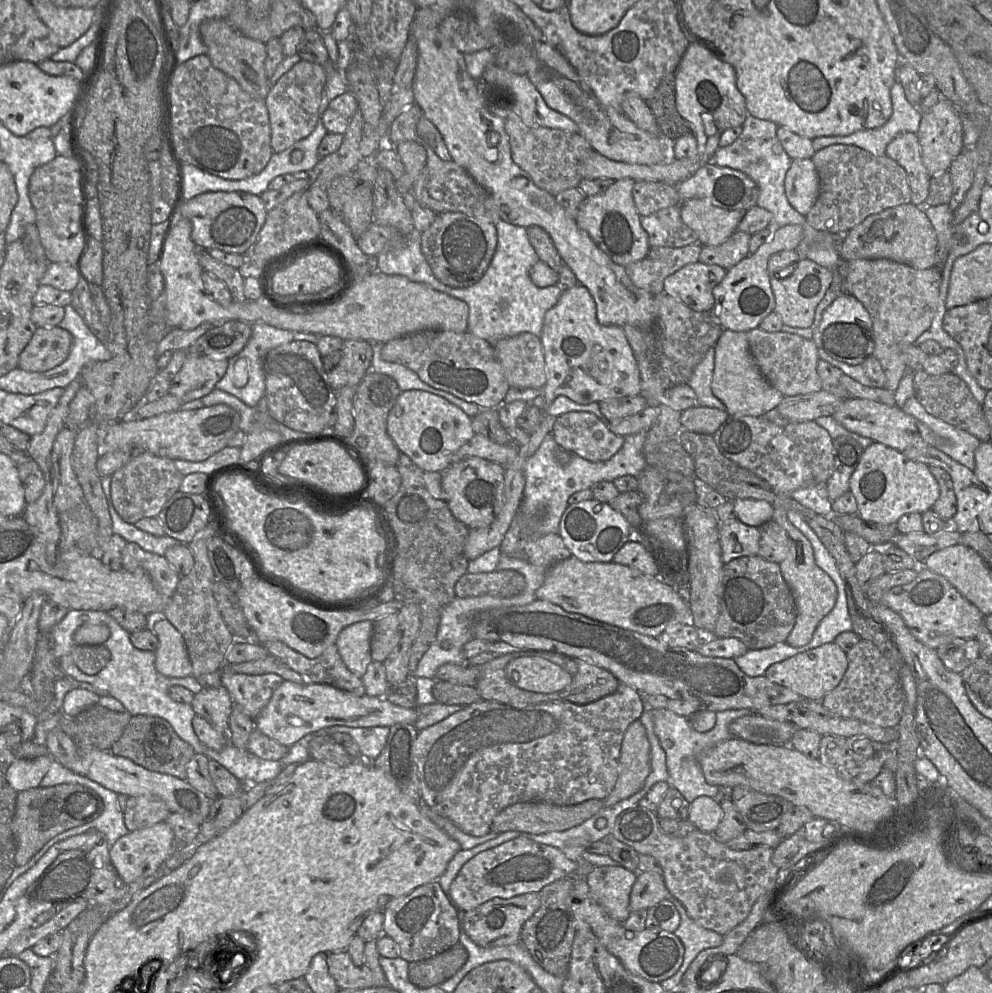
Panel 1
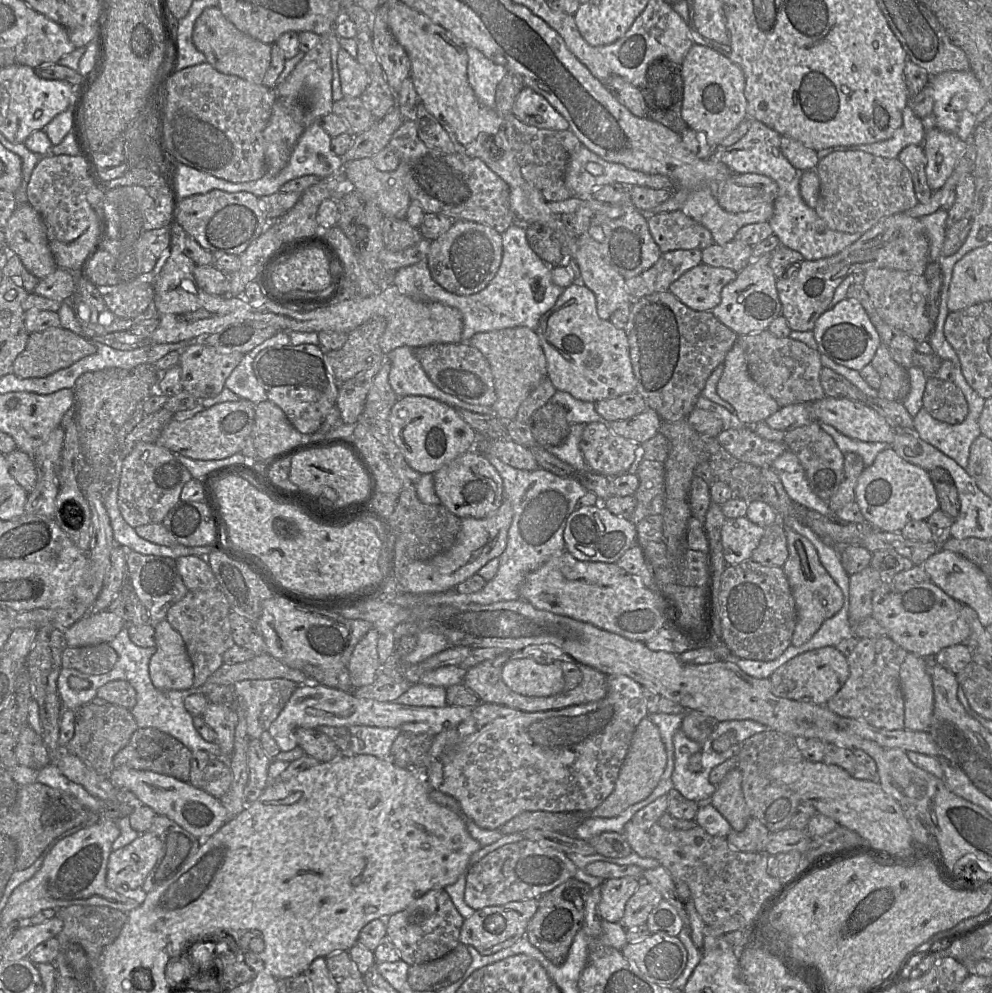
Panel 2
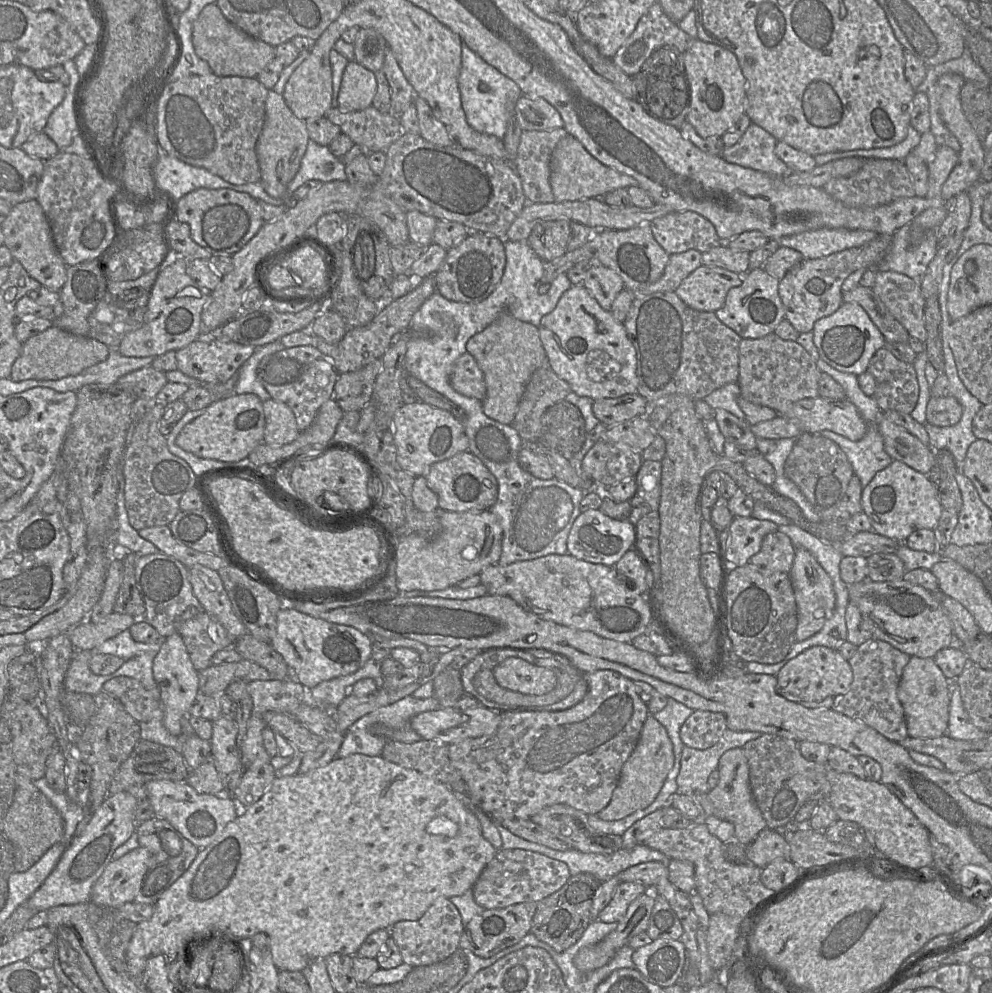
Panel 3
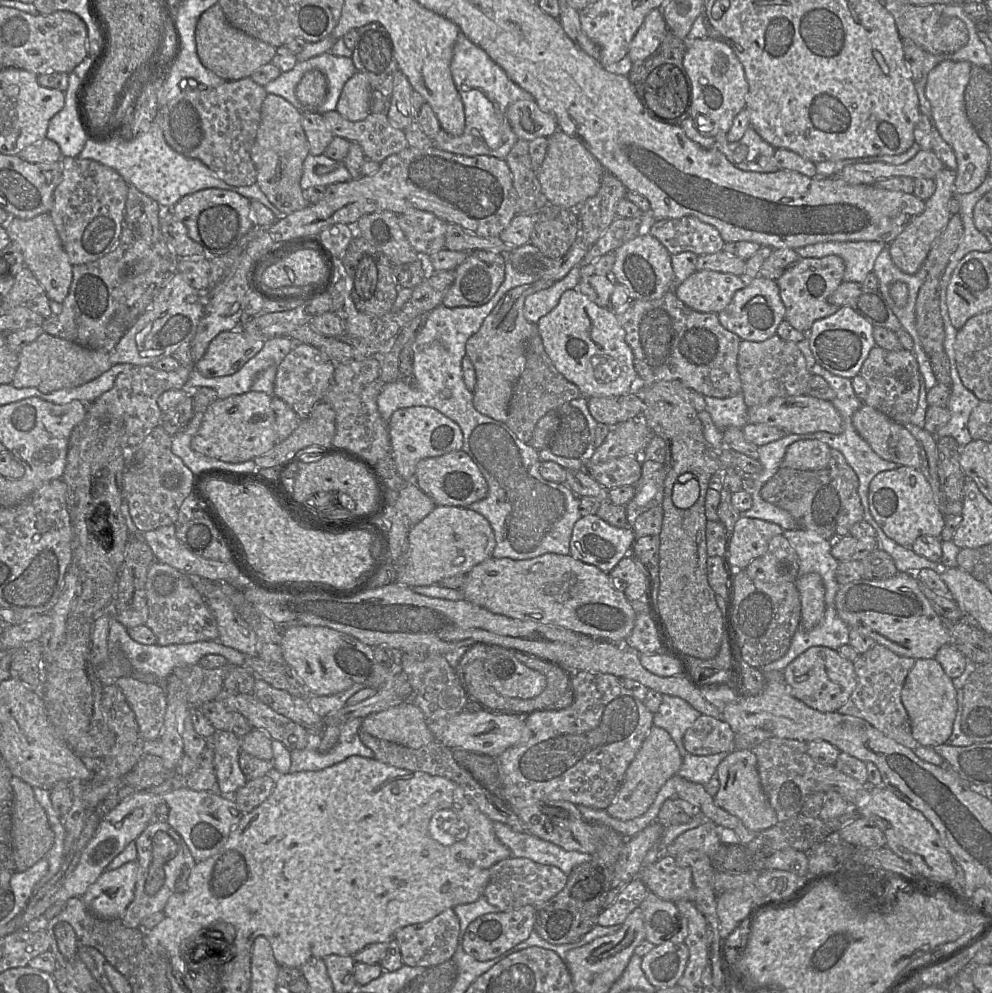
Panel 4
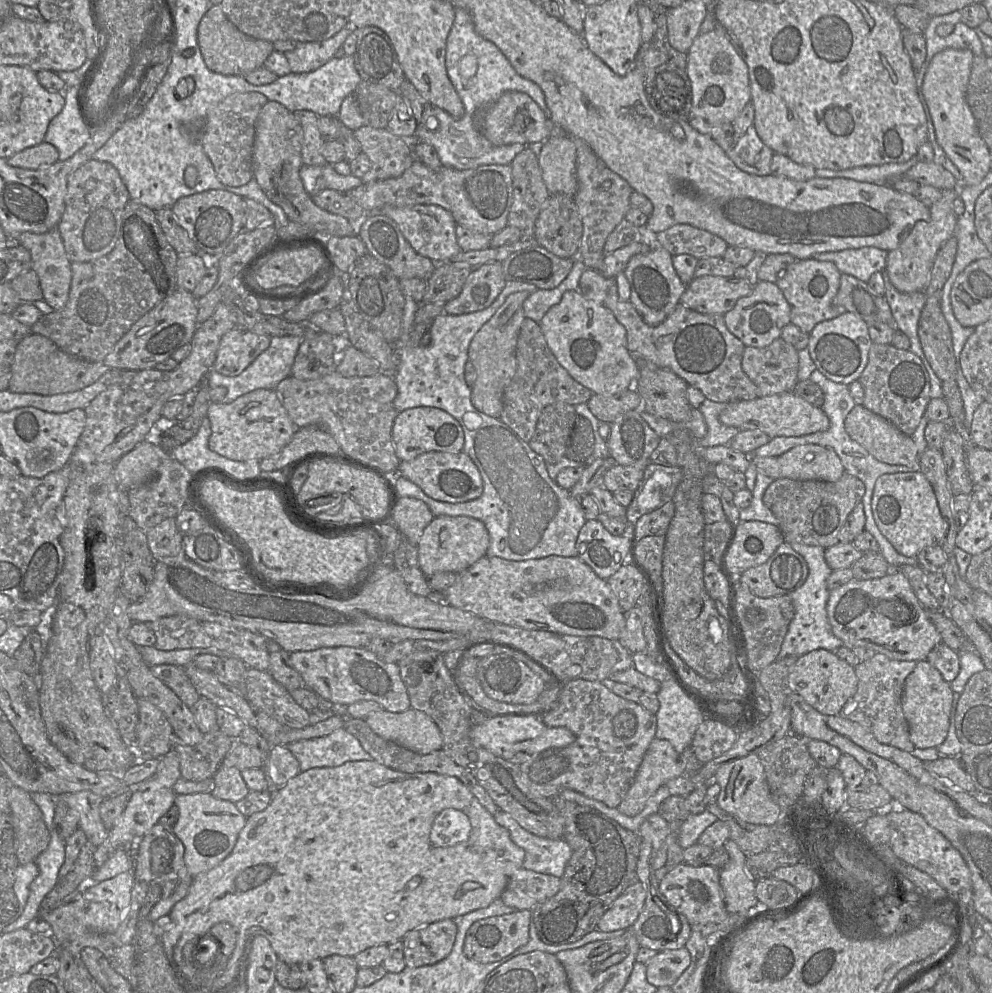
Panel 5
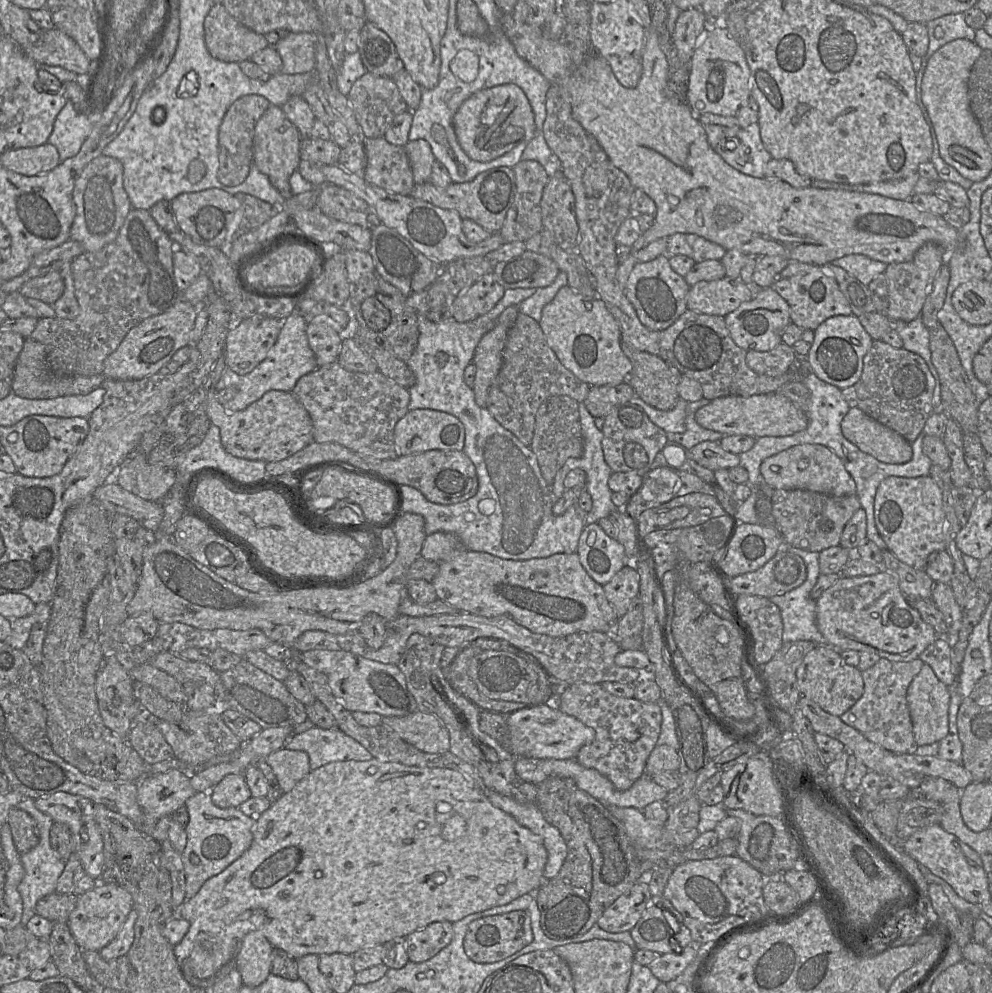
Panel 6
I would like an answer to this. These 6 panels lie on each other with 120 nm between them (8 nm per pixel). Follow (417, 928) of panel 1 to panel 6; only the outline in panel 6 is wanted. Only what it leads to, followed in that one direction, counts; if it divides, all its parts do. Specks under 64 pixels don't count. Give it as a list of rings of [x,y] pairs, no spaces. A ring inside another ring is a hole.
[[[448,921],[433,922],[406,936],[405,947],[409,961],[425,962],[448,946],[454,934],[452,924]]]

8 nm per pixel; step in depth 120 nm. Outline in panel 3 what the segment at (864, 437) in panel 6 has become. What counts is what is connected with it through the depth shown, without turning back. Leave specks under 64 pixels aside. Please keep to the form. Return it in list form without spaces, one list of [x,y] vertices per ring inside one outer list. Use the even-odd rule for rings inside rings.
[[[882,413],[879,416],[878,430],[883,437],[884,449],[892,460],[901,461],[922,474],[931,471],[935,465],[935,450],[930,446],[924,445],[916,436],[888,420]]]

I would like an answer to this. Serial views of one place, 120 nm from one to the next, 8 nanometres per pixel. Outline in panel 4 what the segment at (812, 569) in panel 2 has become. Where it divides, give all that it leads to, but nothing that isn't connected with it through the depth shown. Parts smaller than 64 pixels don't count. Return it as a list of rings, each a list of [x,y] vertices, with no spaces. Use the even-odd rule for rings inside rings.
[[[808,573],[795,581],[801,603],[801,615],[798,630],[809,631],[823,618],[825,612],[825,587],[821,576]]]

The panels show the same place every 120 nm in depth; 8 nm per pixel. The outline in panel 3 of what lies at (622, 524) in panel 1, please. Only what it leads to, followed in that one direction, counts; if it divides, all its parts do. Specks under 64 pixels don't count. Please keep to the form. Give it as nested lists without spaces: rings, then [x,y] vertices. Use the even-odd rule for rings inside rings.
[[[590,509],[581,512],[573,522],[567,537],[567,550],[568,554],[577,559],[615,567],[620,558],[631,549],[635,540],[635,525],[629,520],[615,520],[599,509]]]

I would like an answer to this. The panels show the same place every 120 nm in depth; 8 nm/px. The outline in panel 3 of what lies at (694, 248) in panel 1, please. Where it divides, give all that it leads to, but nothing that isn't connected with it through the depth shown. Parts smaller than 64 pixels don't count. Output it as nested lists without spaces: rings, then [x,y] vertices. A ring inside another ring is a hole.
[[[695,249],[670,255],[662,276],[645,288],[633,290],[634,298],[656,292],[675,291],[687,276],[702,265],[701,256],[702,253]]]

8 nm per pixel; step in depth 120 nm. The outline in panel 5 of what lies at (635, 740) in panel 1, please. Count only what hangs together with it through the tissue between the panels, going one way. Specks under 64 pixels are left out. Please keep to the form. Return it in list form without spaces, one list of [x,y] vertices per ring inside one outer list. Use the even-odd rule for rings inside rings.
[[[654,738],[644,755],[633,783],[618,810],[635,816],[646,806],[656,791],[670,779],[684,775],[680,754],[665,739]]]

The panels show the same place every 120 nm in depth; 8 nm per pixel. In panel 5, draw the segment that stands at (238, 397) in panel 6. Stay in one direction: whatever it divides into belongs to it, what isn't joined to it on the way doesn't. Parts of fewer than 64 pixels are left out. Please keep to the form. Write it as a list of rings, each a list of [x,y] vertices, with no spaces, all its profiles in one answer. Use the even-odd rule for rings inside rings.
[[[274,336],[271,337],[269,347],[263,351],[257,358],[239,375],[235,377],[224,376],[214,370],[209,371],[204,377],[204,383],[201,385],[206,385],[207,388],[216,388],[216,387],[225,387],[227,393],[221,403],[229,404],[233,402],[238,397],[252,392],[257,389],[266,389],[266,390],[275,390],[279,382],[291,375],[291,369],[295,360],[295,356],[299,349],[300,344],[302,343],[304,337],[299,336]]]

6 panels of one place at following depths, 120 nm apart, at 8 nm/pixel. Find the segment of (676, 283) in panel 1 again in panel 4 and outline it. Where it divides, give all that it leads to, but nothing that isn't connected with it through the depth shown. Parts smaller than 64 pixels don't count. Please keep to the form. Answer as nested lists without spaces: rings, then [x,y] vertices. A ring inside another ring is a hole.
[[[696,270],[672,290],[680,301],[695,311],[719,313],[729,305],[735,292],[745,285],[743,276]]]

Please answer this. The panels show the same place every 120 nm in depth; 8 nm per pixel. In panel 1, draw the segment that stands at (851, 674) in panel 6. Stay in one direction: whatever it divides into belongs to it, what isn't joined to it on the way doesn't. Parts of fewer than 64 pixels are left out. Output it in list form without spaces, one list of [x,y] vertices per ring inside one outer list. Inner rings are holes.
[[[830,642],[770,665],[764,676],[771,682],[800,694],[803,698],[821,701],[838,686],[847,668],[847,653],[835,642]]]

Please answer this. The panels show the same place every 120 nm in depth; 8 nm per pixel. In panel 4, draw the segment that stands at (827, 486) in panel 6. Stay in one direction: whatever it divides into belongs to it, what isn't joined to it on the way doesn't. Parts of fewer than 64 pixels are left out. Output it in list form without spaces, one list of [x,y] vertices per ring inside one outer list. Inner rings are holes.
[[[803,439],[790,444],[780,467],[798,470],[819,470],[830,460],[830,447],[816,439]]]

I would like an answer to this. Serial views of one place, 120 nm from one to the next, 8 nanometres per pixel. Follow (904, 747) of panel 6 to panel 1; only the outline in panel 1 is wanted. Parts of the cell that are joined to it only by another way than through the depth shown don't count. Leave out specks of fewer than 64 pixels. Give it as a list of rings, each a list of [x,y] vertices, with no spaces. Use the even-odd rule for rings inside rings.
[[[860,639],[847,652],[848,668],[838,686],[826,694],[822,705],[843,718],[857,719],[883,728],[895,728],[903,714],[905,693],[899,672],[871,641]]]

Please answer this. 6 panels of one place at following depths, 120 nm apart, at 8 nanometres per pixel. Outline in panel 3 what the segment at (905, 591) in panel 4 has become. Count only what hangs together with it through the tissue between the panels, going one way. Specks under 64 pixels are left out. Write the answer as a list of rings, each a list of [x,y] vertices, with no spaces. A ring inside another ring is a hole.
[[[865,579],[848,585],[849,601],[856,604],[864,627],[873,638],[883,640],[899,651],[919,658],[934,658],[936,653],[955,644],[951,622],[932,593],[903,579],[874,582]]]

